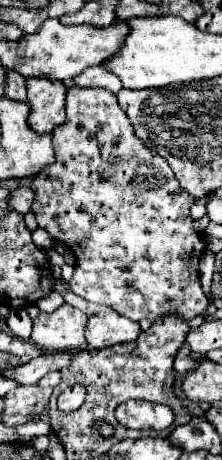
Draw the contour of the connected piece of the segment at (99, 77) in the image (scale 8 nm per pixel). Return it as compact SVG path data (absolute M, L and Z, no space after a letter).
M88 67L80 75L72 79L78 87L102 87L112 91L114 95L122 89L120 79L116 79L110 71L104 71L104 67Z

